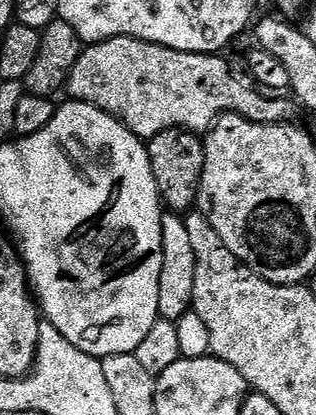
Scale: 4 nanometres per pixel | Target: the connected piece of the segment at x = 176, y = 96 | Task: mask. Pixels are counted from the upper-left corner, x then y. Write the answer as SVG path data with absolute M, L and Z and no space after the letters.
M113 37L84 46L77 57L77 65L73 65L69 73L65 91L66 94L71 94L68 96L74 102L88 103L109 113L144 141L152 139L154 135L165 129L174 127L179 127L182 131L206 133L210 131L220 115L228 113L240 115L254 123L285 123L292 118L290 98L272 97L260 90L258 86L247 83L242 83L231 72L230 65L218 54L185 53L133 37Z

